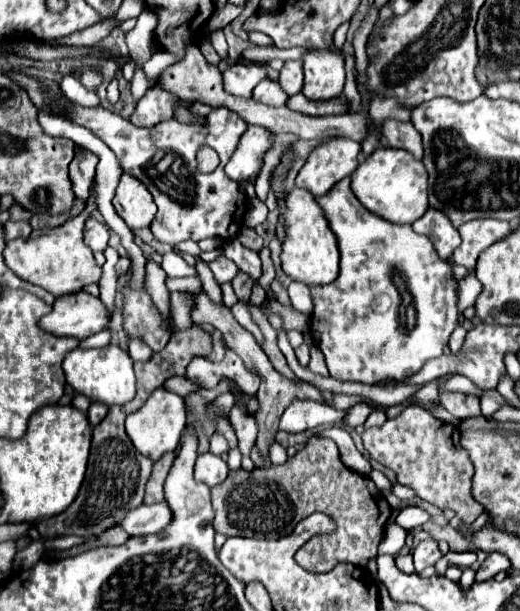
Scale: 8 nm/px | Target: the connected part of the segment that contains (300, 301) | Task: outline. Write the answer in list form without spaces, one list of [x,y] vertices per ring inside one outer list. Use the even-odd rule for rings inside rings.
[[[293,281],[293,283],[287,287],[287,291],[294,309],[305,313],[305,315],[309,315],[309,313],[313,311],[311,297],[309,297],[311,293],[309,293],[309,289],[307,289],[305,283],[295,283],[295,281]]]

